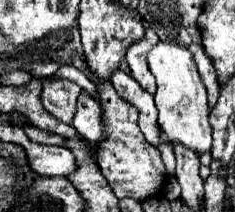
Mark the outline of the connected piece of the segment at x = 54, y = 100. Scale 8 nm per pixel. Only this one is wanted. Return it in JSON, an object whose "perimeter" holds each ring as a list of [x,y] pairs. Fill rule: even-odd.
{"perimeter":[[[48,78],[42,82],[42,104],[54,118],[72,124],[80,92],[82,88],[66,78]]]}

